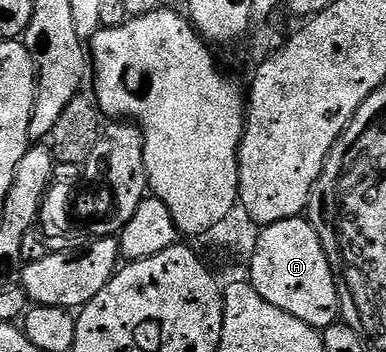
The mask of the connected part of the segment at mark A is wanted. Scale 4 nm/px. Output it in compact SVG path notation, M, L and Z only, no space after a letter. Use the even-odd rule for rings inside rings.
M306 218L286 219L266 224L260 230L256 249L249 256L249 282L269 305L305 321L316 329L327 328L340 318L339 290L331 272L319 234Z

